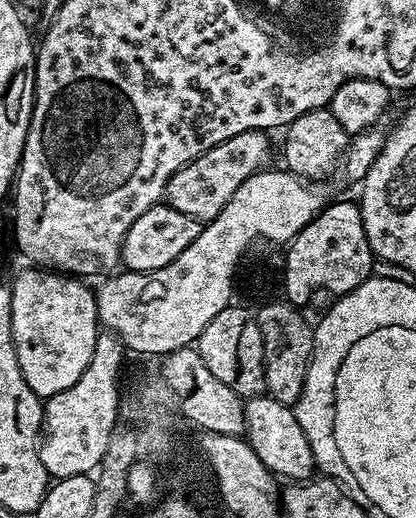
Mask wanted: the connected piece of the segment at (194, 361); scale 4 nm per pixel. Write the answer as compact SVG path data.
M190 346L170 352L160 361L159 373L165 380L165 387L175 401L176 411L181 411L185 420L190 420L201 432L218 432L228 436L241 436L245 432L245 406L243 397L231 386L226 386L207 370L196 347Z

